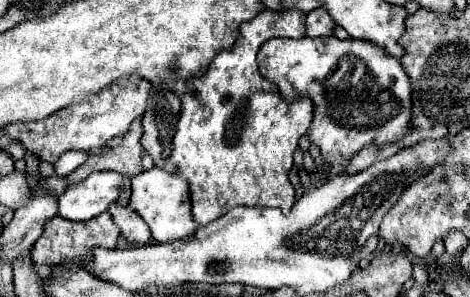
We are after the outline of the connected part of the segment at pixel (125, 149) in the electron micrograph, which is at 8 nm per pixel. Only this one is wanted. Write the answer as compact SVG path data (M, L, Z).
M141 118L133 120L129 126L129 132L123 136L121 144L115 148L109 148L105 154L91 154L75 172L67 176L69 184L77 184L83 178L87 178L91 172L101 172L101 170L115 170L115 172L125 172L125 174L139 174L141 172L141 154L143 148L139 144L143 134L141 128Z

